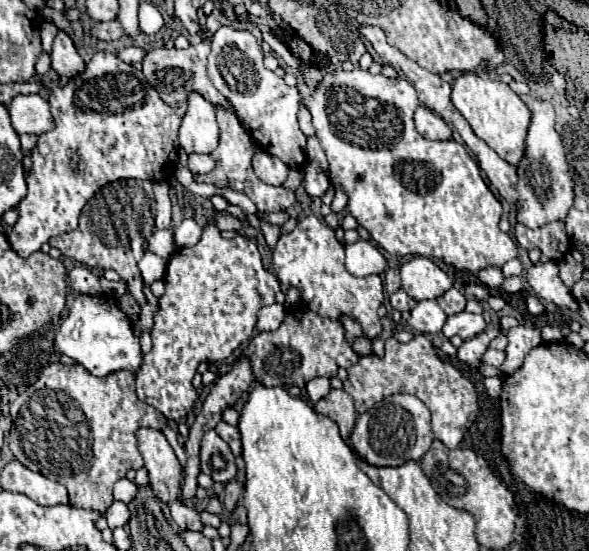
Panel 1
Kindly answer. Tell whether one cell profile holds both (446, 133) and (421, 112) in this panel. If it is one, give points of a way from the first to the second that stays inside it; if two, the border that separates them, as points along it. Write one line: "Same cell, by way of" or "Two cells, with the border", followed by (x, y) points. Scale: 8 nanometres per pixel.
Same cell, by way of (434, 120)

